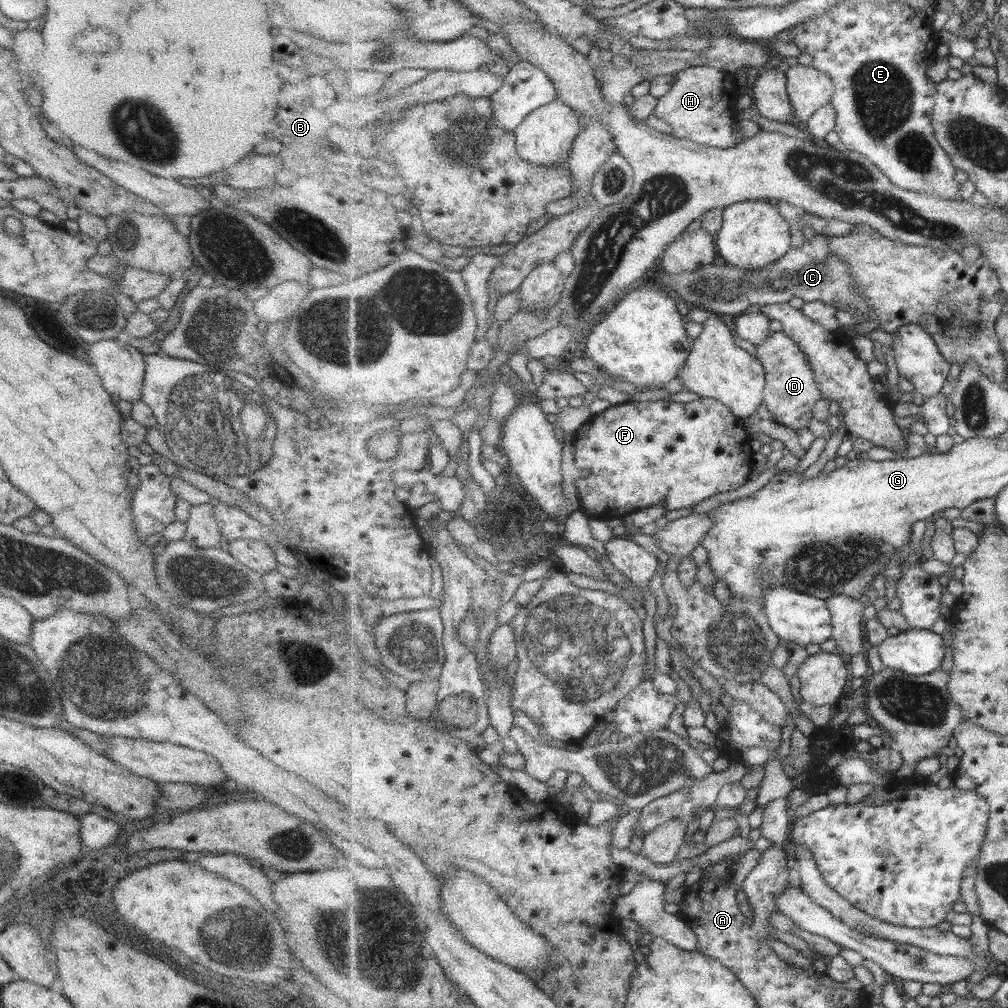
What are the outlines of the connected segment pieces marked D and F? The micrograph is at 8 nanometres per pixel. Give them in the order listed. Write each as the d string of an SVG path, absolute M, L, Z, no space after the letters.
M783 330L770 334L768 341L757 344L756 348L756 358L761 361L766 372L767 388L763 401L773 420L795 431L808 429L809 423L813 421L813 406L824 398L806 352Z
M700 398L698 401L680 404L679 402L669 402L669 400L658 400L656 402L626 402L610 406L605 412L593 416L583 427L573 436L572 451L574 454L574 464L580 470L580 475L575 479L577 498L580 509L587 513L590 518L604 520L607 524L620 521L626 515L637 512L641 508L649 506L663 506L668 510L681 510L715 496L721 492L737 490L741 488L753 471L753 450L751 450L751 437L745 430L745 422L739 419L729 409L729 406L715 398Z

